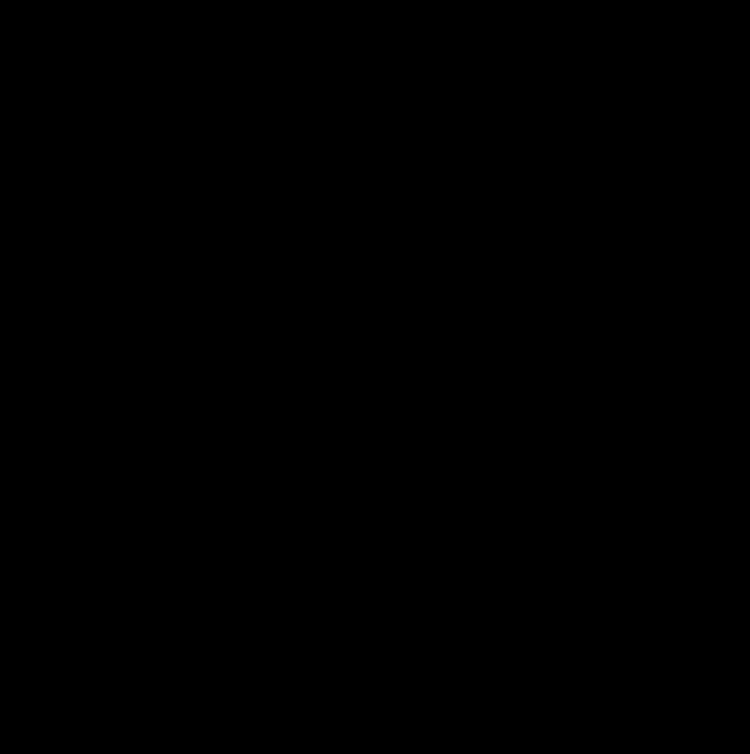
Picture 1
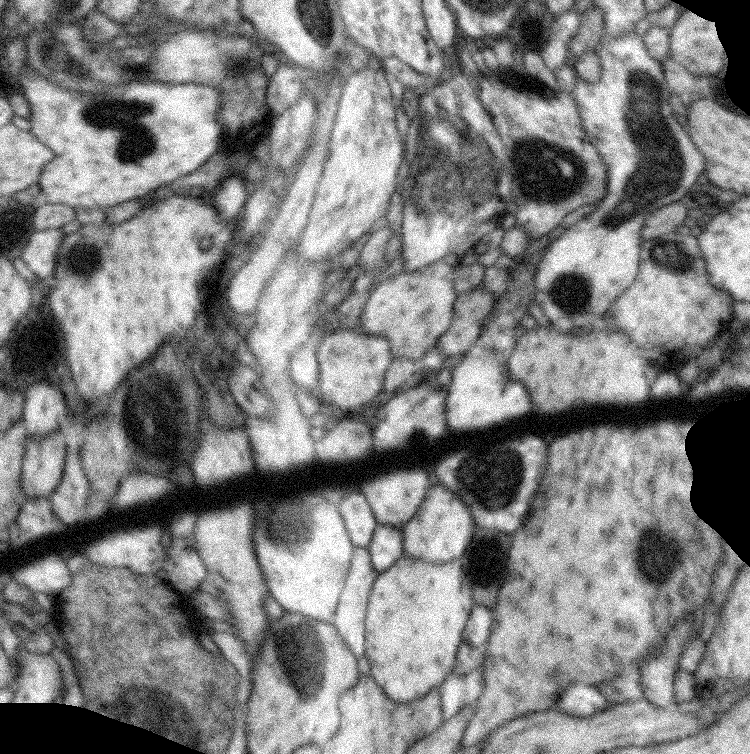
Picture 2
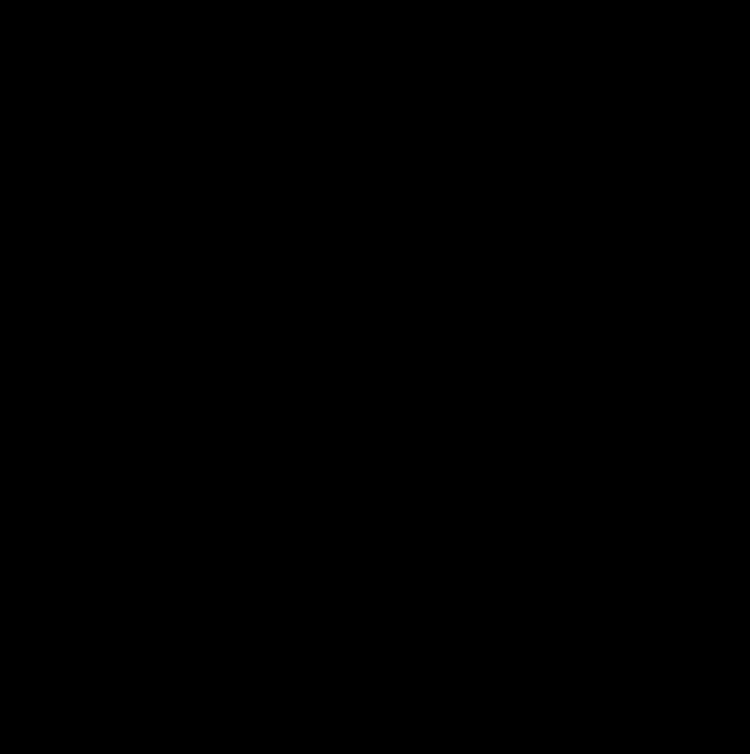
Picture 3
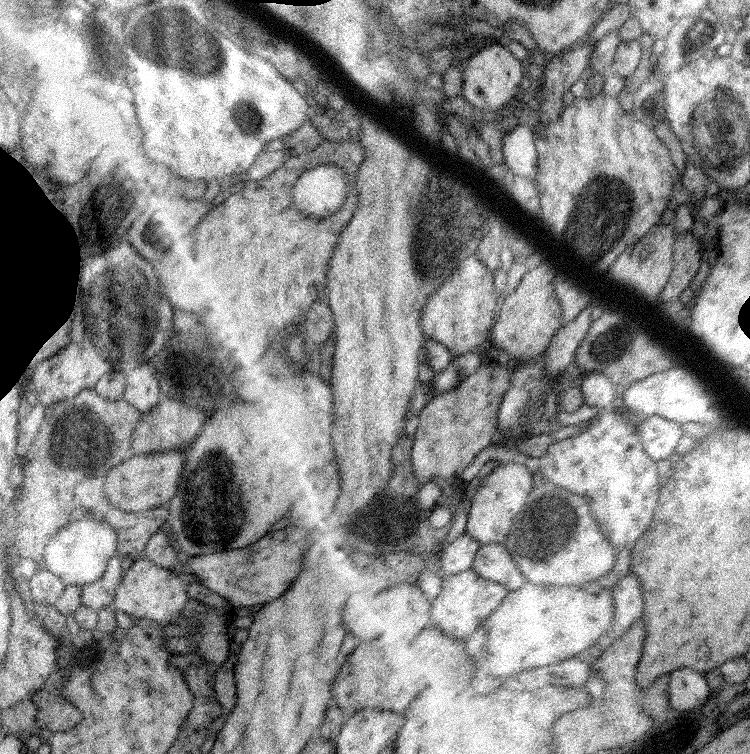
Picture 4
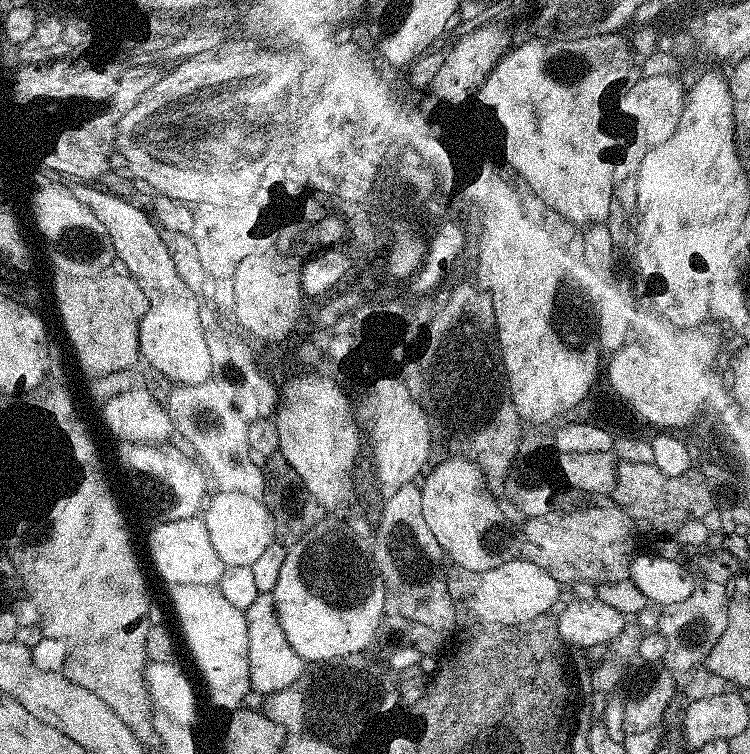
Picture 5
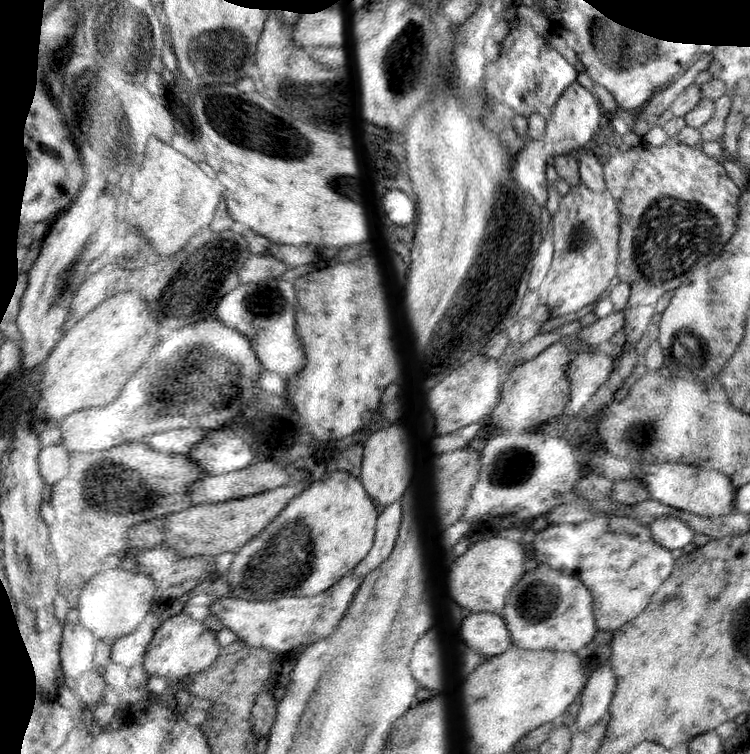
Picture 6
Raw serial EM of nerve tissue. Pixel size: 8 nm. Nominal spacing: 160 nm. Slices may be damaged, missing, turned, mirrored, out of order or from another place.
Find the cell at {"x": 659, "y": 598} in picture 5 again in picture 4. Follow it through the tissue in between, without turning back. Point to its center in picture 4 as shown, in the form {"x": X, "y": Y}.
{"x": 77, "y": 556}

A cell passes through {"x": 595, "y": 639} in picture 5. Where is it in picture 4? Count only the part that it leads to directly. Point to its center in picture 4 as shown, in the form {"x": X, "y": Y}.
{"x": 146, "y": 592}

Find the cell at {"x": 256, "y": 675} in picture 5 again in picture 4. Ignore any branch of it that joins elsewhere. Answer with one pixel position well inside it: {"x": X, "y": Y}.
{"x": 464, "y": 602}

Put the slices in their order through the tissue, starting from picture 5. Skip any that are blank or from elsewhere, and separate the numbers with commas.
5, 2, 6, 4

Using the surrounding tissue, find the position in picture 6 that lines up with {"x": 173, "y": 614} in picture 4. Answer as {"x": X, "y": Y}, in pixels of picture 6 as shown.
{"x": 209, "y": 665}

